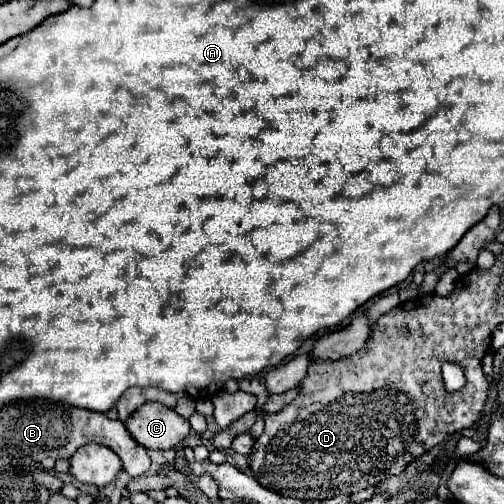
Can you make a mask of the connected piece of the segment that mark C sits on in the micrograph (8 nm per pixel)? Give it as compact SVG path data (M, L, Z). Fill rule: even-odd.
M143 403L127 421L129 435L145 449L165 451L177 447L189 433L189 421L161 403Z

